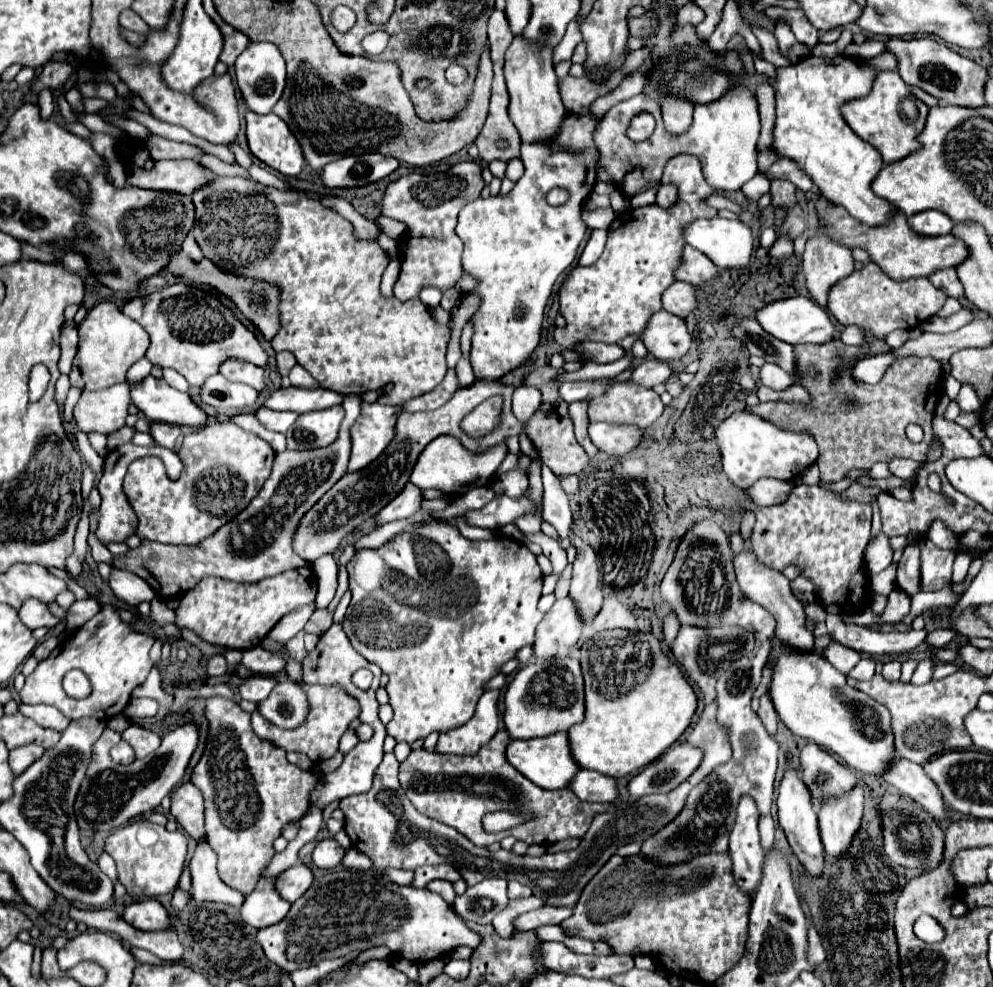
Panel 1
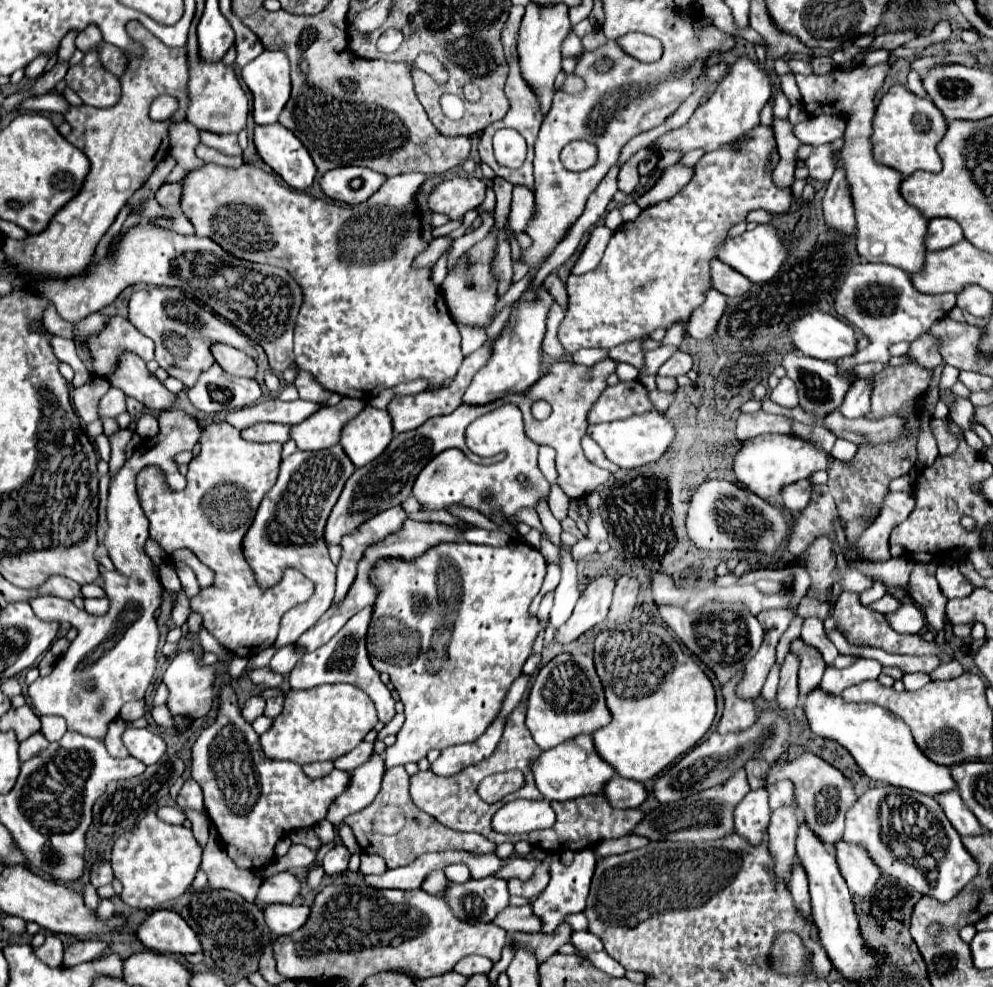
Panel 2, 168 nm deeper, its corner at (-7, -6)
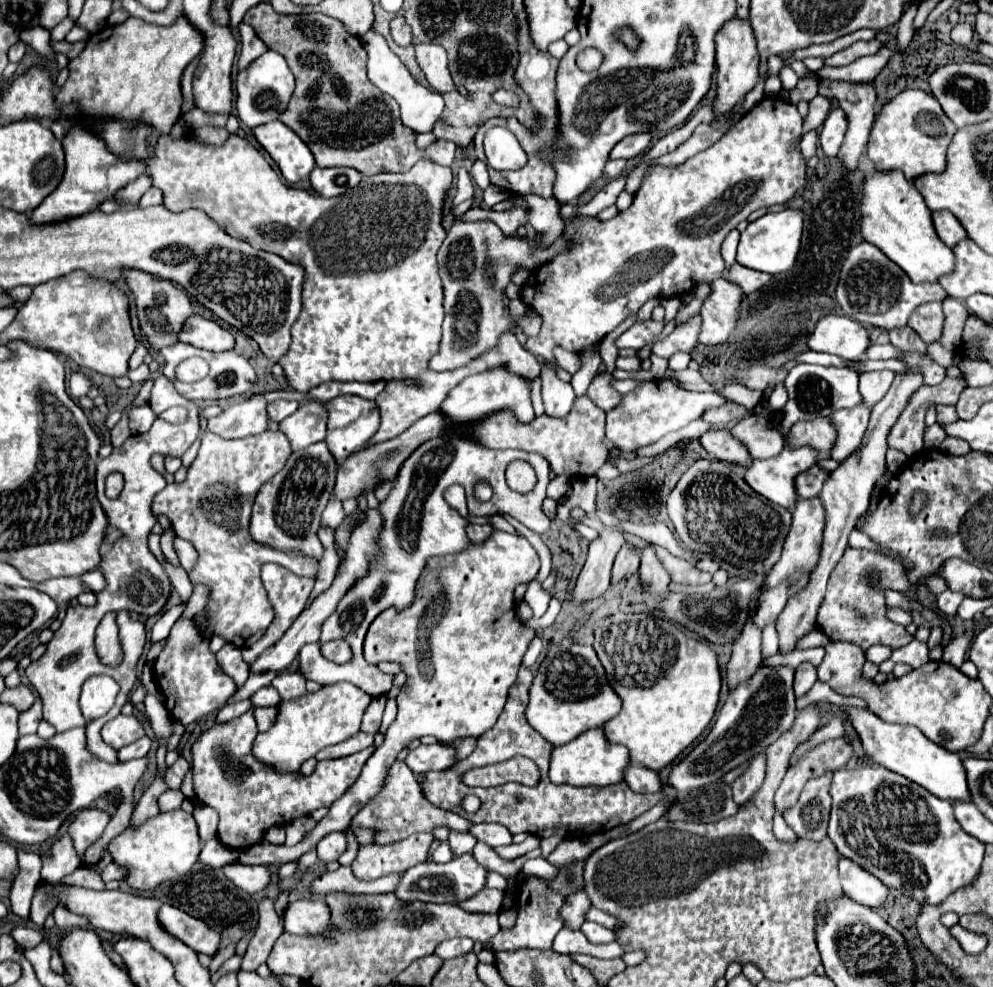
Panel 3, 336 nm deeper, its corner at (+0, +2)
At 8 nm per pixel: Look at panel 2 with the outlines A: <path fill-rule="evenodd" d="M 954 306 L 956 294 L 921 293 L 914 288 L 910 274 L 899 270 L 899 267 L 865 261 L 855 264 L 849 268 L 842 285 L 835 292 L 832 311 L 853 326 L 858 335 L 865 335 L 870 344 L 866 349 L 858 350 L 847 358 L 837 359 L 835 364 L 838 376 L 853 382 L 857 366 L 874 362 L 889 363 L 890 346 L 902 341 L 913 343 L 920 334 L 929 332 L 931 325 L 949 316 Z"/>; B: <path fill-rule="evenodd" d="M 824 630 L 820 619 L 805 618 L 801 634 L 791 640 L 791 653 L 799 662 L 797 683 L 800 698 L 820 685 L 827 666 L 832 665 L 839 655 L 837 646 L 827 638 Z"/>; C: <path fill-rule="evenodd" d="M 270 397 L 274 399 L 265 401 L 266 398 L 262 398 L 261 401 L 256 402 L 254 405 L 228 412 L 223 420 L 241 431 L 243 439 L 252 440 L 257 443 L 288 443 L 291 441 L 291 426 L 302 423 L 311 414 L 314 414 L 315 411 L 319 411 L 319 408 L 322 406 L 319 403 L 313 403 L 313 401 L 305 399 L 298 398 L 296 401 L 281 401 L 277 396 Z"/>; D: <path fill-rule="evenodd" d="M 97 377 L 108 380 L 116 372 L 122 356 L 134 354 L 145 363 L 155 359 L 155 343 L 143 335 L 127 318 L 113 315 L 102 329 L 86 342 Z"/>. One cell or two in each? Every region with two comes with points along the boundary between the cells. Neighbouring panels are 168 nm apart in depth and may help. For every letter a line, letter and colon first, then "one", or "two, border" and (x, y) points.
A: one
B: two, border (800, 635), (821, 655), (826, 666)
C: two, border (290, 426), (282, 422), (261, 421), (247, 426), (241, 432)
D: one

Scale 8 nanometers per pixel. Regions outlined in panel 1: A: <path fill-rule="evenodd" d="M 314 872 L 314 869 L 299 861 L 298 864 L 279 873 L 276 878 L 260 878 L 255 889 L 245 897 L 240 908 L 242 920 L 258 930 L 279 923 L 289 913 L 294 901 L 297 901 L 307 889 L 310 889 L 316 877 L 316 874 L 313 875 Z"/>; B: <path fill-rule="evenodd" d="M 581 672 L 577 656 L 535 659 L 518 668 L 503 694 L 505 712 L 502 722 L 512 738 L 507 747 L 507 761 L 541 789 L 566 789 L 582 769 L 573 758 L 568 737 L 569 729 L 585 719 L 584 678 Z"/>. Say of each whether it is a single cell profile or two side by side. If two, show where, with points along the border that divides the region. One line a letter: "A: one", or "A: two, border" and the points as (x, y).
A: two, border (275, 878), (273, 887), (275, 891), (292, 903)
B: two, border (567, 732), (557, 731), (547, 736), (512, 740)

